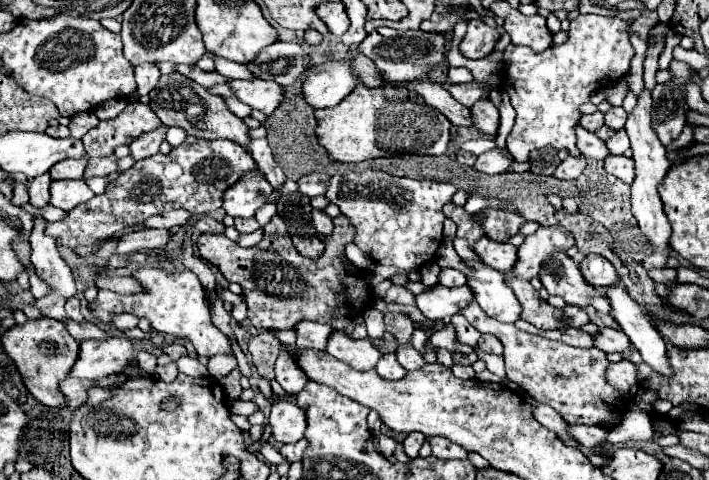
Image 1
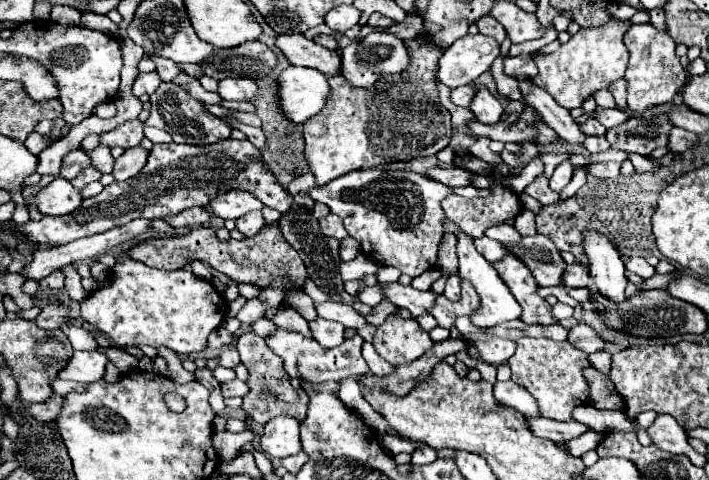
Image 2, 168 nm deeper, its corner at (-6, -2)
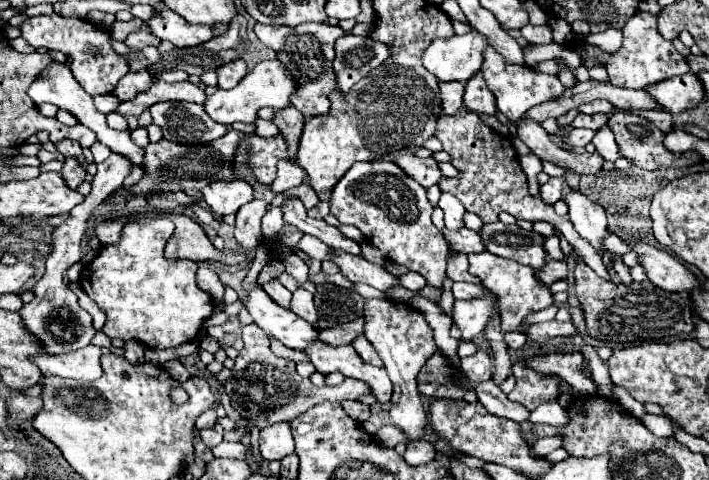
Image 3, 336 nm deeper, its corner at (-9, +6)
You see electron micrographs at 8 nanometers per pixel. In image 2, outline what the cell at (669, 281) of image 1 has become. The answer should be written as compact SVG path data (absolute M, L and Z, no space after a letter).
M624 257L622 261L624 261L624 265L626 265L628 271L640 275L642 279L648 279L648 277L654 275L654 267L650 267L646 263L646 259L642 259L642 257Z

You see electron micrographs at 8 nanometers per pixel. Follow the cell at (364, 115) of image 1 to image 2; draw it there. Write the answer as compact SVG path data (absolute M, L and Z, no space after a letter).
M418 35L414 39L404 41L408 45L410 63L404 73L388 75L376 81L372 89L354 89L340 75L330 77L330 95L324 109L310 117L304 123L304 139L306 139L306 161L310 165L312 175L316 177L316 187L326 185L328 181L346 175L354 169L376 167L392 161L408 161L414 157L428 157L442 151L452 137L450 113L442 107L438 99L438 83L436 83L436 61L444 53L430 37Z

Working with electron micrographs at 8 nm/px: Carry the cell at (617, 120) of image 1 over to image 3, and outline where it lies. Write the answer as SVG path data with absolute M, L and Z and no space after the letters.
M593 101L593 103L579 106L578 109L581 113L607 113L607 115L611 115L615 107L609 101Z

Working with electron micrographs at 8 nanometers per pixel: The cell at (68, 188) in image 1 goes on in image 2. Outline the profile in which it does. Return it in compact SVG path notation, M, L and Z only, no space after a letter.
M56 177L50 185L42 187L26 205L36 205L42 215L66 215L80 207L80 191L72 187L70 181Z

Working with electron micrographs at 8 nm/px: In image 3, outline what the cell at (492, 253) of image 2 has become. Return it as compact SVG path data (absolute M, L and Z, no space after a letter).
M463 227L459 231L443 229L443 235L445 235L447 243L451 243L461 253L469 255L469 253L483 253L483 251L487 251L481 233L477 233L473 229L467 229L467 227Z

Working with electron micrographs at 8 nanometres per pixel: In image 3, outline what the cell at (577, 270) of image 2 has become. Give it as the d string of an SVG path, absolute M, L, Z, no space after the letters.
M549 259L547 265L541 271L535 271L535 273L545 285L551 285L551 283L555 283L559 279L567 279L567 261L565 259L561 259L561 261Z

